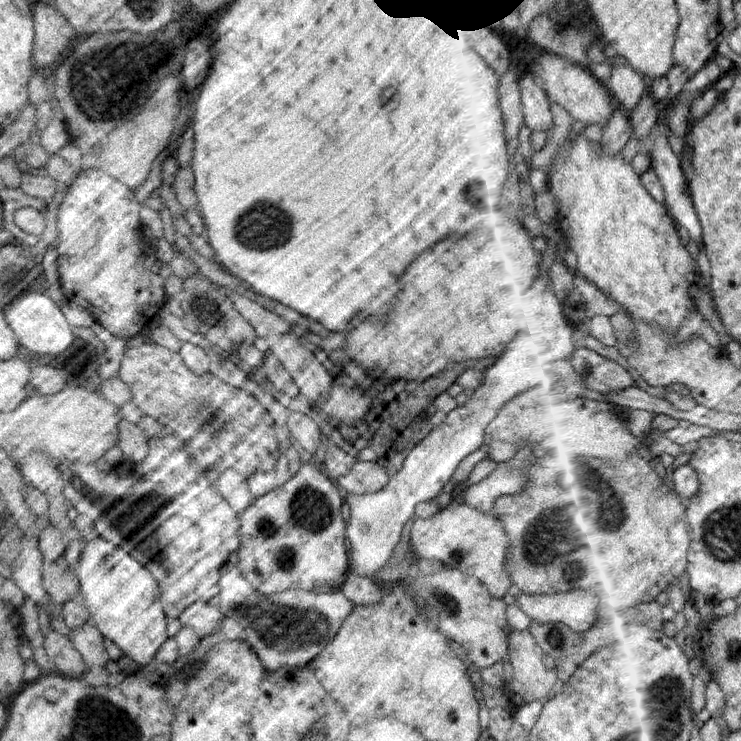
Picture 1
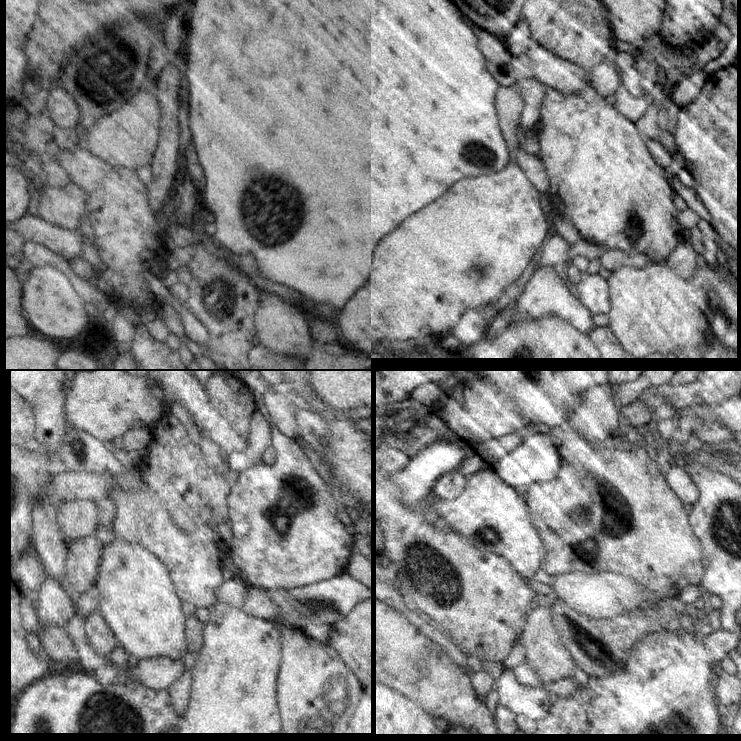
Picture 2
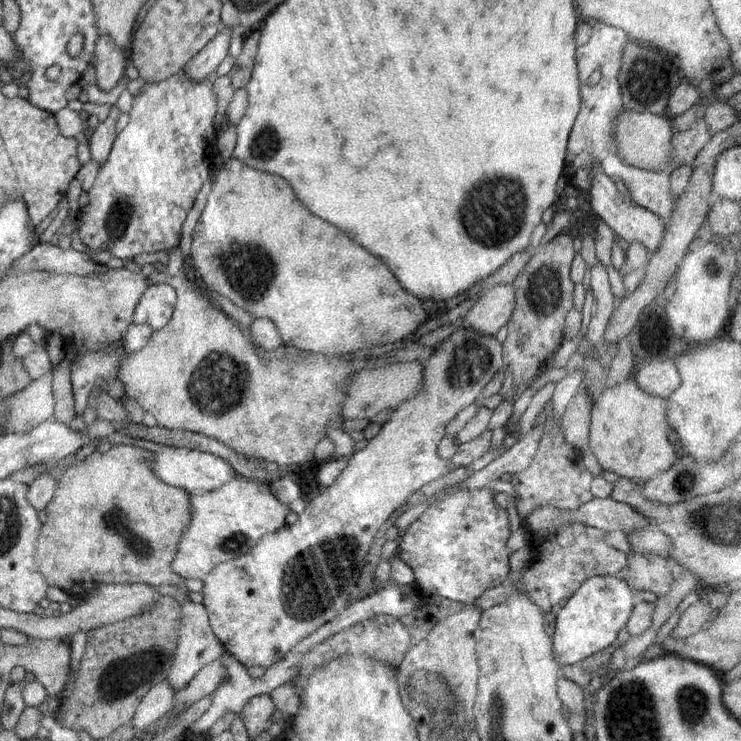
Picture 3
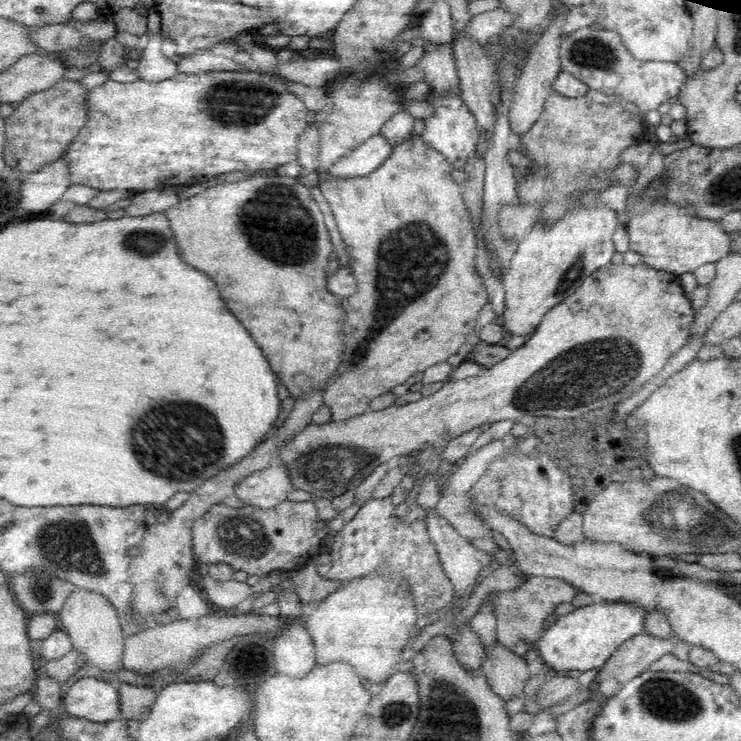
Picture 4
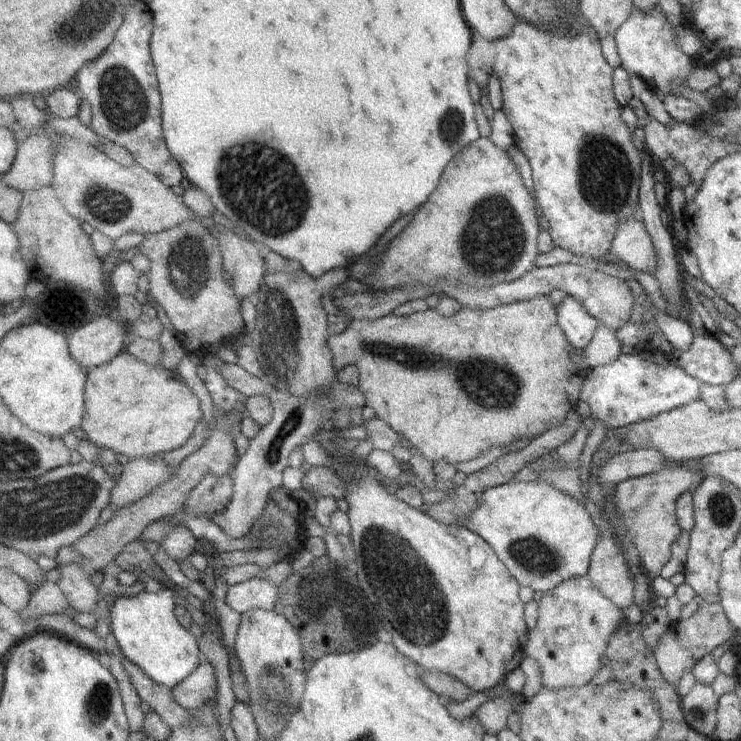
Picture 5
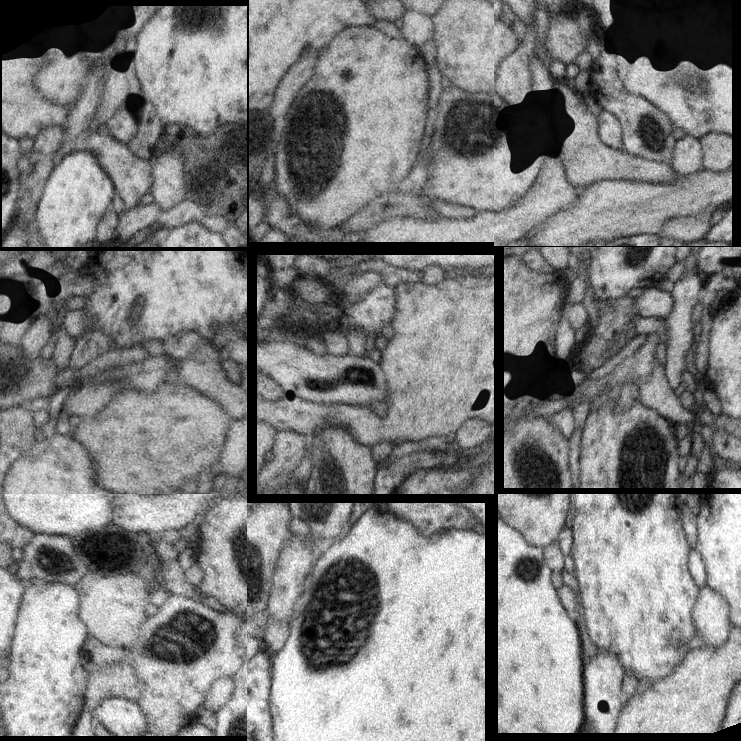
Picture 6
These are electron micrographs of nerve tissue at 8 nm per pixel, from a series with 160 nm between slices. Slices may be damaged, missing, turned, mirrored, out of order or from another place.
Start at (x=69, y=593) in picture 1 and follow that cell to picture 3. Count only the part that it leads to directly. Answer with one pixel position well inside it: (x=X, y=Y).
(x=647, y=573)

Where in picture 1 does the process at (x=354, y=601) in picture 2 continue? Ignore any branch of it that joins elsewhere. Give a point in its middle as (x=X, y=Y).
(x=290, y=629)

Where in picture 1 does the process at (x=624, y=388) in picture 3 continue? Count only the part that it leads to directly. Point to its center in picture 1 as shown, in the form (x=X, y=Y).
(x=71, y=426)

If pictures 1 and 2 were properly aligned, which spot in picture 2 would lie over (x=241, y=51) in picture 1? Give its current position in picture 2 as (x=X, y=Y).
(x=232, y=19)

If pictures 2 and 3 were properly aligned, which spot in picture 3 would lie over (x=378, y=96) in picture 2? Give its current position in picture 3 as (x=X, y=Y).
(x=367, y=109)

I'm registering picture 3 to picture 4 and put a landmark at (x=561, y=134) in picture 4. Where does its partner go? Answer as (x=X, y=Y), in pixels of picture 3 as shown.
(x=89, y=500)

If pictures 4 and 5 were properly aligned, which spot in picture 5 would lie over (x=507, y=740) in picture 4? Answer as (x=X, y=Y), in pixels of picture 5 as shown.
(x=31, y=567)

